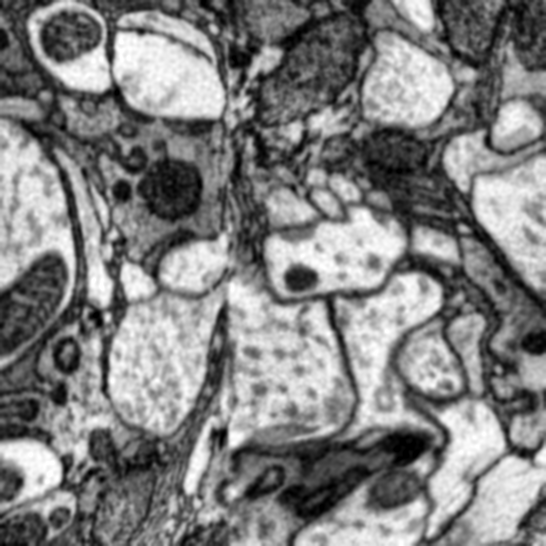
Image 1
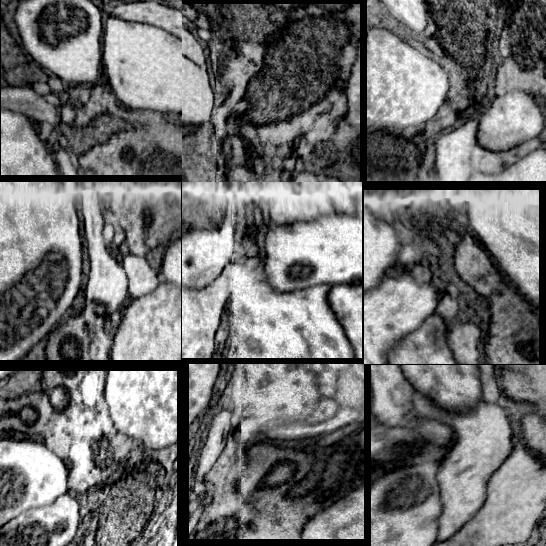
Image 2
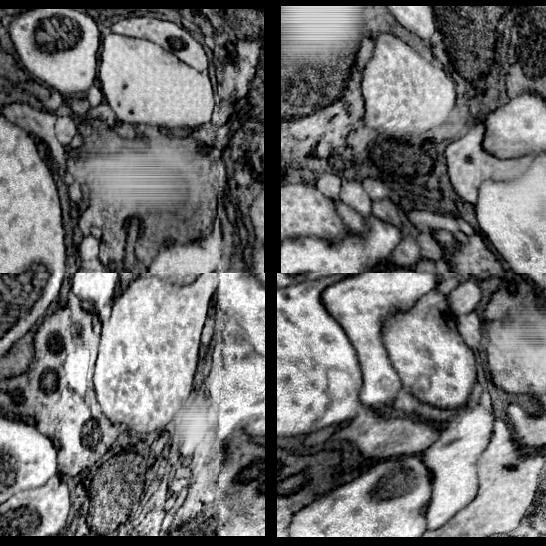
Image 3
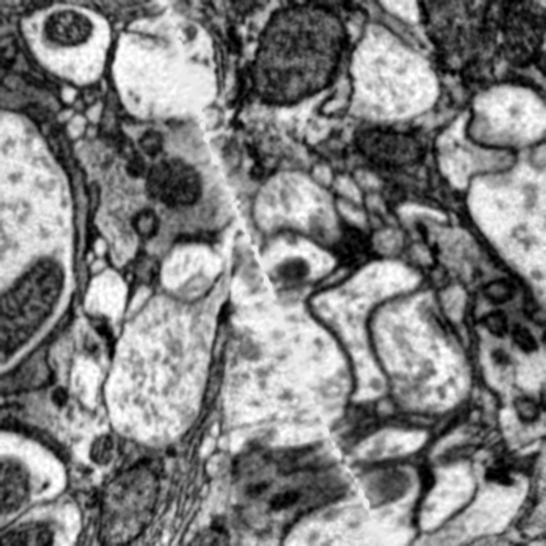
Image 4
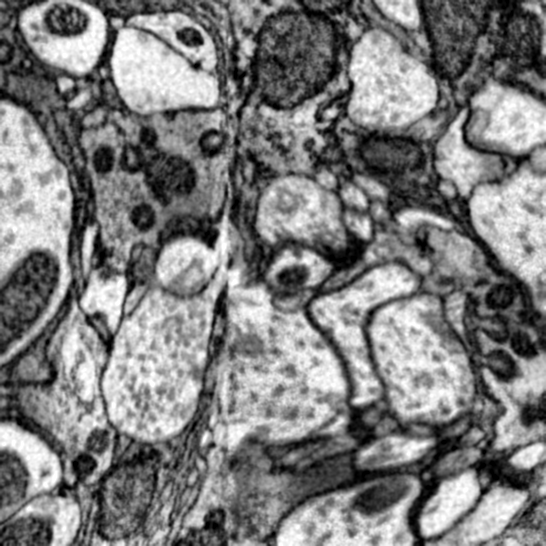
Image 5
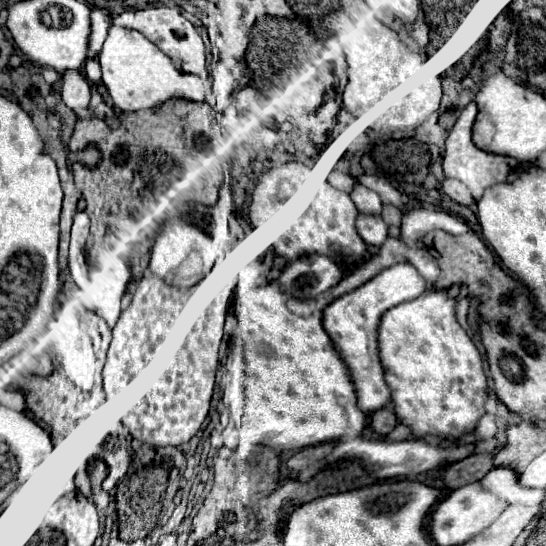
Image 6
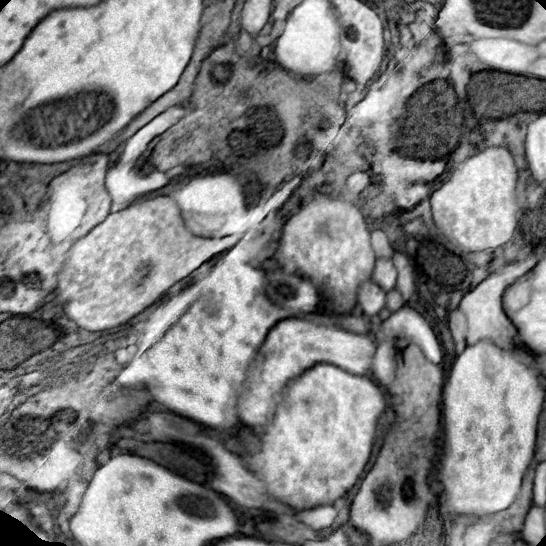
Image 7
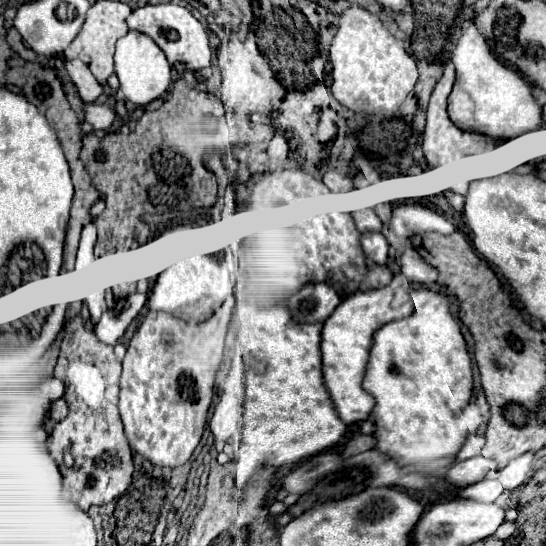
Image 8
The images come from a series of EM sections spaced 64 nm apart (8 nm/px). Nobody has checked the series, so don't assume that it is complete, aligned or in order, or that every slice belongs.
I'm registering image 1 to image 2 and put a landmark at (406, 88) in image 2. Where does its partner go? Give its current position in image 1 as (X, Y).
(410, 90)

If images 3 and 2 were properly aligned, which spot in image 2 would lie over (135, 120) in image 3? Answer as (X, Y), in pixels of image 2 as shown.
(137, 105)

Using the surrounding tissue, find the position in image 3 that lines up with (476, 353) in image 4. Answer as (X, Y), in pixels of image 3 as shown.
(482, 350)

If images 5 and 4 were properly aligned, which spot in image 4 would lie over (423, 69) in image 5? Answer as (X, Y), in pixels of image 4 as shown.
(421, 63)

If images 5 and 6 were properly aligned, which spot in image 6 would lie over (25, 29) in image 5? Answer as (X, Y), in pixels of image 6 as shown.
(15, 27)

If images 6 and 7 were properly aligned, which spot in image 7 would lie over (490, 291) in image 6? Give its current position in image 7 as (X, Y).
(417, 424)

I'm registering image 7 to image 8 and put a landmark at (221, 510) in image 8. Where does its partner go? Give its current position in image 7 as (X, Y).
(85, 392)

